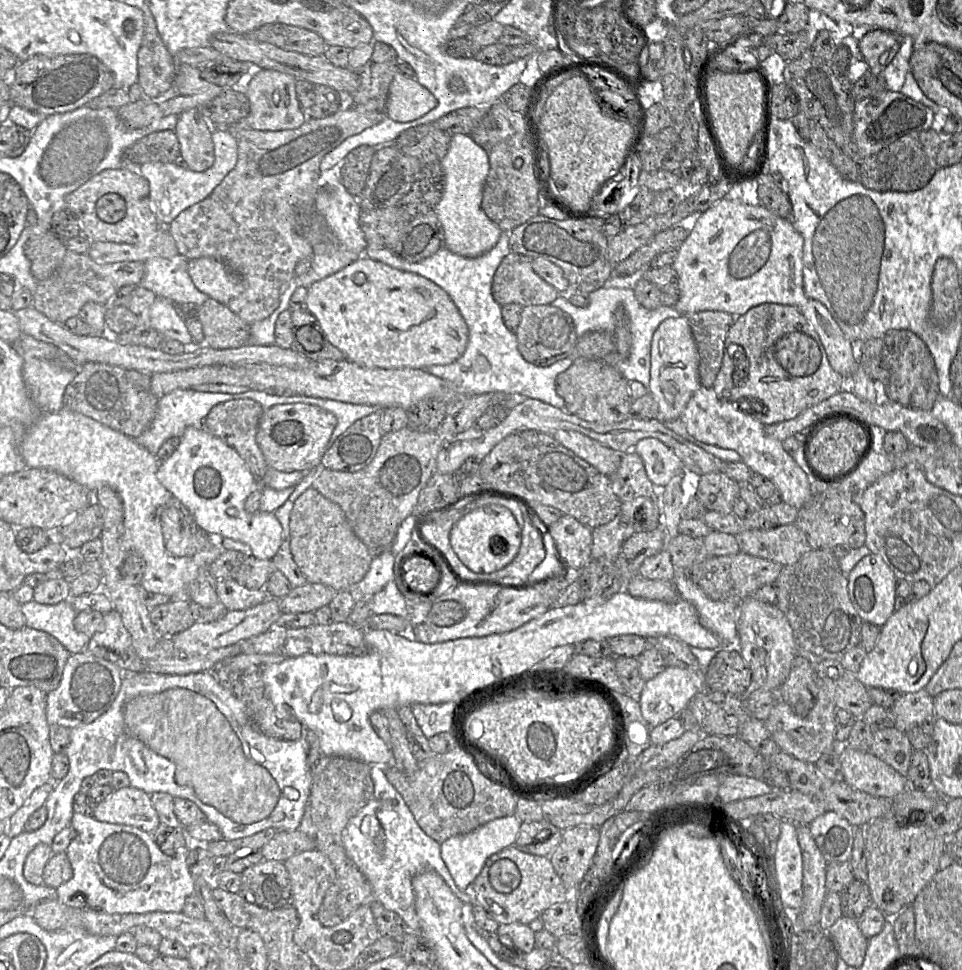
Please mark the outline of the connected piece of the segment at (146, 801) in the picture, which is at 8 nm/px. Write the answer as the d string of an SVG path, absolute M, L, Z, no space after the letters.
M132 786L114 790L97 804L93 817L100 822L133 826L148 833L153 833L160 824L150 795Z

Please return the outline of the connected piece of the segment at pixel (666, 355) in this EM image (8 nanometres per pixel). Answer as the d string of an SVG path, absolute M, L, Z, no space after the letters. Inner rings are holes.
M686 316L664 320L654 332L651 342L651 368L649 393L658 404L658 419L663 422L679 420L694 392L701 387L699 381L699 353Z

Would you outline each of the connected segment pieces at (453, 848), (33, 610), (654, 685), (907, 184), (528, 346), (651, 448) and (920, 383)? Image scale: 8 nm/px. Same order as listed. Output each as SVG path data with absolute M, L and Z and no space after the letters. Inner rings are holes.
M514 815L497 818L468 834L453 836L440 844L441 858L459 890L465 891L473 883L490 856L515 844L520 824Z
M34 600L21 605L26 626L53 636L72 655L85 651L89 638L74 627L77 611L67 601L55 605L39 604Z
M699 664L697 669L666 667L654 678L643 682L638 696L641 714L649 728L653 728L673 717L678 717L689 706L692 698L702 690L709 689L705 688L703 671Z
M932 128L902 136L877 153L859 161L860 182L878 192L911 192L923 188L938 170L937 154L944 135Z
M552 305L524 307L515 335L518 350L522 357L538 367L548 367L560 360L574 356L574 349L578 341L570 315Z
M644 438L633 449L643 460L646 474L658 488L664 488L685 467L675 452L656 438Z
M890 330L883 336L881 359L890 373L887 384L879 385L882 397L908 408L931 411L940 395L939 378L934 356L926 342L909 330Z

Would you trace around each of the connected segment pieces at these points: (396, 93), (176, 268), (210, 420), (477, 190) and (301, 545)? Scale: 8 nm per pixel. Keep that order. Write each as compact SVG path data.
M397 72L390 84L386 116L395 122L414 121L437 105L433 94L413 78Z
M183 256L172 259L154 257L144 262L145 276L138 286L151 290L174 304L189 304L200 307L209 296L193 283Z
M251 399L230 400L214 406L202 426L210 434L235 449L256 480L262 480L268 470L268 464L257 443L258 426L264 411L260 403Z
M454 134L441 166L444 171L443 194L434 212L443 227L444 247L463 257L481 256L496 245L502 234L481 208L483 187L490 167L488 155L470 135Z
M313 487L295 500L290 514L289 541L293 559L307 582L329 586L336 591L346 590L360 582L373 558L353 532L341 507Z

